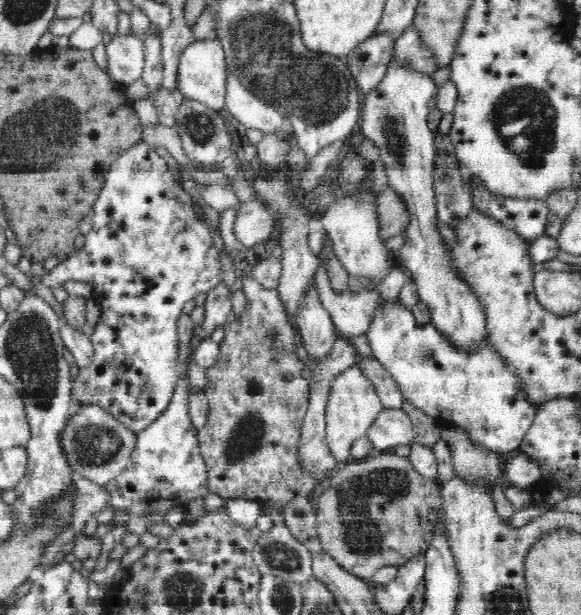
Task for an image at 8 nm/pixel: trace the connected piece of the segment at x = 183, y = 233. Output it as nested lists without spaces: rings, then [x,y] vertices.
[[[141,140],[123,151],[119,155],[119,158],[116,158],[116,161],[112,162],[112,166],[110,166],[110,170],[108,170],[108,174],[105,176],[100,196],[97,197],[96,202],[93,204],[91,218],[93,219],[92,231],[85,234],[83,247],[76,249],[66,261],[58,263],[50,272],[44,273],[43,277],[40,277],[40,282],[43,286],[47,286],[50,289],[60,288],[68,280],[91,282],[93,284],[92,292],[94,293],[92,294],[92,298],[101,309],[100,316],[94,326],[94,333],[90,336],[91,341],[94,342],[96,354],[94,354],[94,358],[91,358],[89,365],[79,370],[80,374],[73,381],[73,407],[98,405],[106,412],[112,414],[117,421],[120,421],[120,424],[124,425],[124,428],[130,429],[133,433],[138,433],[148,428],[166,410],[166,407],[172,400],[174,388],[178,384],[178,374],[180,374],[180,371],[178,371],[178,356],[180,356],[180,347],[178,347],[177,318],[184,308],[184,302],[188,302],[196,294],[208,292],[211,288],[220,284],[220,265],[222,265],[222,262],[219,261],[218,250],[214,246],[214,243],[212,243],[214,242],[214,238],[212,238],[210,228],[194,211],[192,197],[184,191],[182,186],[176,183],[174,176],[168,170],[164,158],[156,154],[153,146]]]

